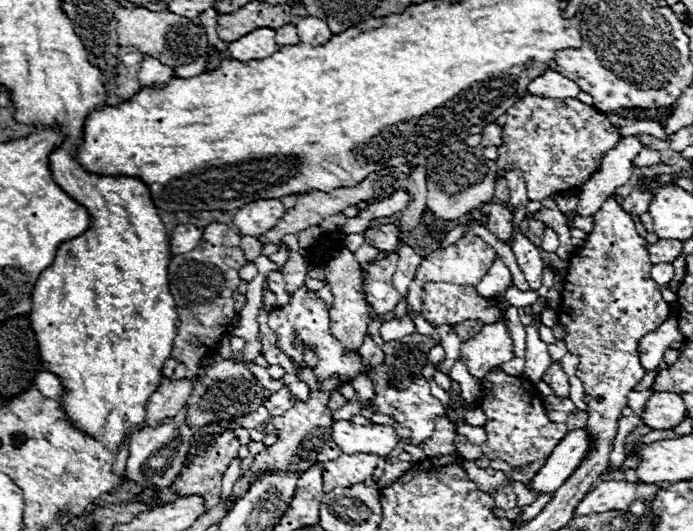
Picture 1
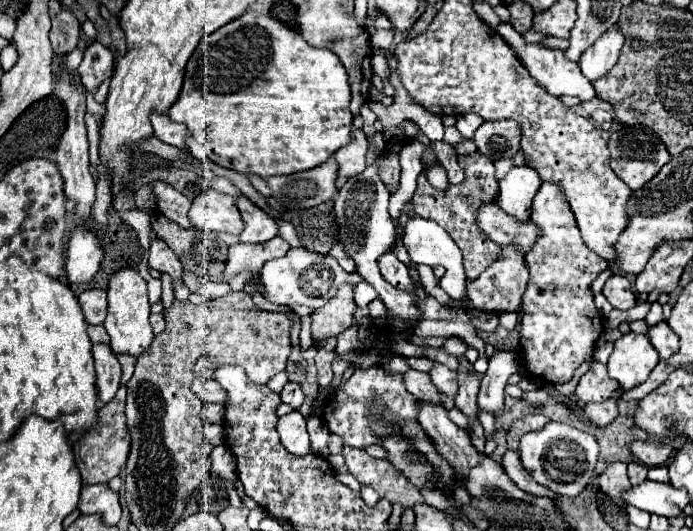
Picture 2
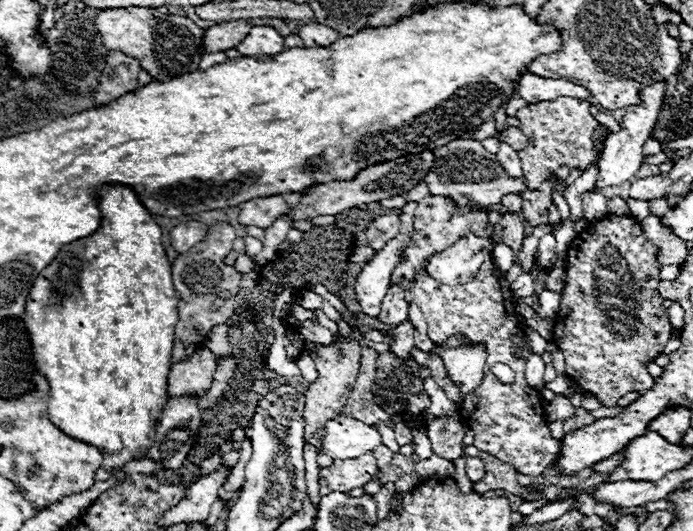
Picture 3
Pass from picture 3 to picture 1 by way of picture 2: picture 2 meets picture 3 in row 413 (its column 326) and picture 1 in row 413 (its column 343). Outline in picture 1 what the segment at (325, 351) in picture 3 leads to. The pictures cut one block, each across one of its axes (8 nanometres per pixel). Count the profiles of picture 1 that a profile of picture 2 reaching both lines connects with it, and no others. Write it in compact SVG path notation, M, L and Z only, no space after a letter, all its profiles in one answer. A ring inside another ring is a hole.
M332 374L330 378L326 380L318 380L318 388L320 392L310 392L310 400L308 402L296 402L284 416L278 416L278 418L272 418L272 424L280 430L280 438L274 446L270 446L268 450L260 452L250 468L250 472L244 476L244 478L238 478L236 484L234 484L234 490L232 490L232 496L236 498L242 498L244 492L248 490L250 486L250 478L262 470L262 468L280 468L280 470L298 470L300 474L306 472L312 464L316 464L316 456L318 456L318 450L330 442L330 426L332 426L332 410L328 408L328 400L332 396L332 392L340 390L344 384L348 384L350 378L340 378L338 374Z

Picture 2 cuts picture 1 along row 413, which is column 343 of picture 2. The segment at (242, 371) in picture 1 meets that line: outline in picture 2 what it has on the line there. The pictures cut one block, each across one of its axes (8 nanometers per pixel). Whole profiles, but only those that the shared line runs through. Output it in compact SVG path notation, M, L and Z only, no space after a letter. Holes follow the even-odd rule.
M374 164L366 166L362 174L348 178L344 188L338 192L338 198L334 200L336 222L340 226L338 244L354 260L356 272L378 292L378 296L382 298L388 310L394 310L394 314L406 314L406 318L414 318L414 306L410 306L410 294L402 294L400 290L394 290L382 278L378 268L378 258L390 252L396 240L396 226L392 216L388 214L388 198L390 192L386 190L386 186L382 186L382 180L378 178Z

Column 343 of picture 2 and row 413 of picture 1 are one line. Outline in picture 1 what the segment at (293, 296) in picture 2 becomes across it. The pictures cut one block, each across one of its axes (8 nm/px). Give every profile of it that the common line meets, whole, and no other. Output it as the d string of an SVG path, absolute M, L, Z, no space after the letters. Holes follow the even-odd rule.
M282 386L276 394L272 394L264 402L264 406L270 412L270 416L282 416L286 410L290 410L290 406L294 406L294 402L296 402L296 396L290 392L288 386Z

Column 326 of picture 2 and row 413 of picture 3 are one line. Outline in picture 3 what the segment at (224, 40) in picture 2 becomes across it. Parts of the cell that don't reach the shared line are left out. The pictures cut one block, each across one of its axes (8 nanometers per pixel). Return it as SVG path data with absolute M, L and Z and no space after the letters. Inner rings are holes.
M126 184L100 186L98 188L98 208L102 214L98 230L78 242L70 242L70 246L62 246L62 250L58 252L58 258L54 258L54 262L50 262L50 266L46 266L46 270L42 270L42 274L38 274L38 278L28 294L26 312L24 312L22 320L30 332L36 368L50 384L50 398L52 398L48 404L50 420L68 436L100 448L104 454L104 464L102 464L104 470L120 470L126 462L138 460L142 456L142 450L152 446L154 424L156 424L158 414L162 412L164 404L168 402L166 386L168 386L168 372L170 372L170 356L172 356L172 348L174 348L174 330L178 324L178 306L176 306L178 300L176 300L176 290L174 290L172 278L170 278L170 262L168 262L168 256L162 248L162 230L156 224L154 216L142 206L138 194L134 190L130 190L130 186L126 186Z

